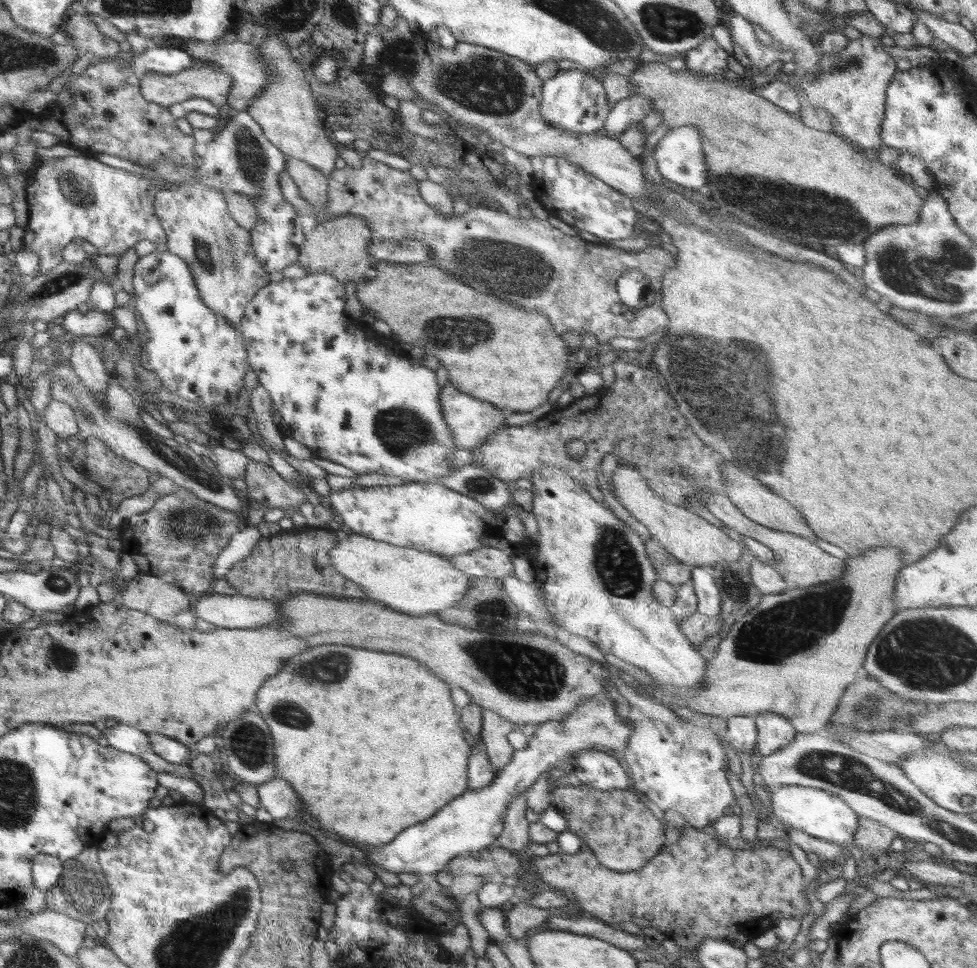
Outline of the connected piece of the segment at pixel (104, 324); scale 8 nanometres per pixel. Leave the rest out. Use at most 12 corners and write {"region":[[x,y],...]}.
{"region":[[70,310],[64,329],[76,336],[108,336],[117,321],[107,311]]}

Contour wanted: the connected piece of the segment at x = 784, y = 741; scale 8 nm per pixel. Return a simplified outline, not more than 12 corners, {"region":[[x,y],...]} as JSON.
{"region":[[780,714],[752,715],[756,750],[763,757],[788,746],[797,736]]}

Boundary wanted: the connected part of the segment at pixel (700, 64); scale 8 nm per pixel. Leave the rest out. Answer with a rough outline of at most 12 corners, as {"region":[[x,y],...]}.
{"region":[[710,36],[686,52],[686,70],[722,78],[729,56]]}

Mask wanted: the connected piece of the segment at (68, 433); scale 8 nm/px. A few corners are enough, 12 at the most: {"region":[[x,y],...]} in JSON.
{"region":[[52,399],[40,416],[59,438],[79,434],[75,408]]}

